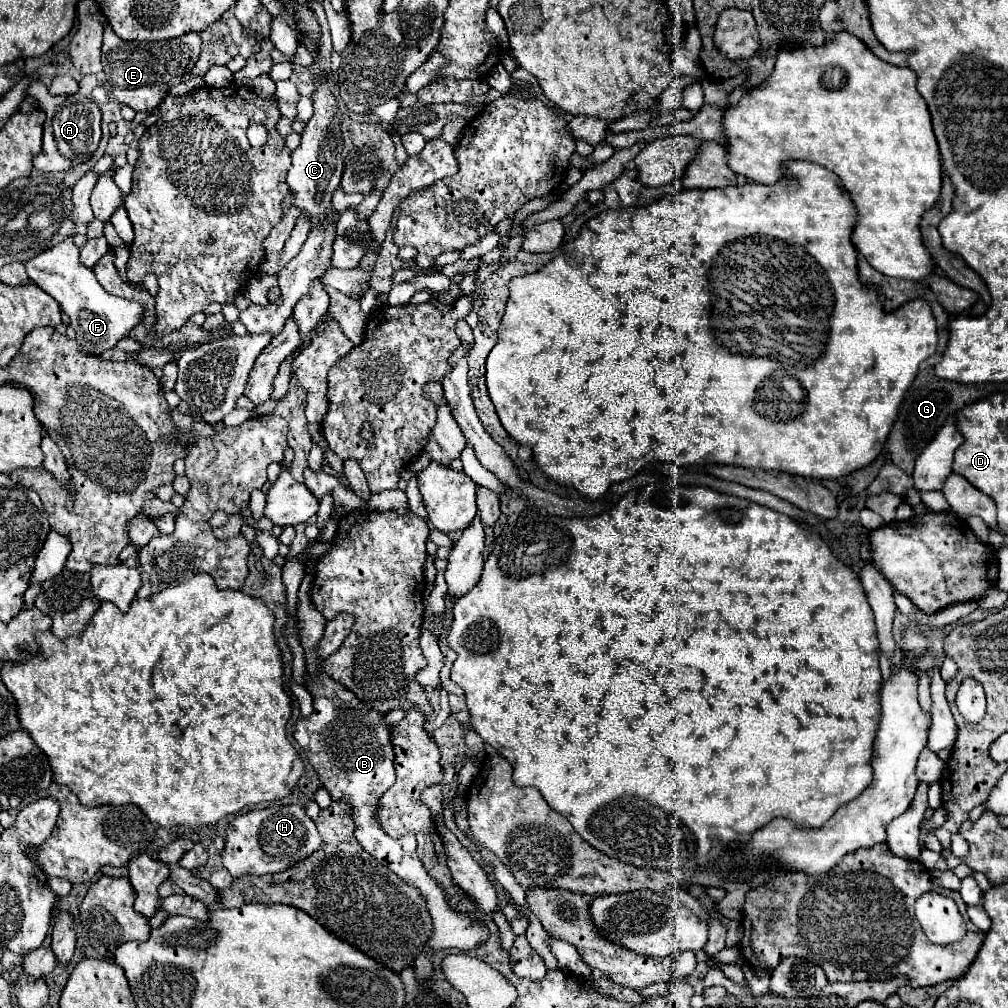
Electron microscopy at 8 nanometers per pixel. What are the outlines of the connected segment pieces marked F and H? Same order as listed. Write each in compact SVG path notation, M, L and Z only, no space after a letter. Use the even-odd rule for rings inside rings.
M73 239L61 241L55 247L35 255L31 261L23 263L29 279L45 289L69 315L71 327L77 333L77 343L87 355L101 355L113 349L121 339L129 337L129 333L143 321L143 307L135 301L115 297L107 293L97 281L93 269L85 267L79 259L79 247L75 247Z
M273 805L267 809L247 811L235 817L227 827L225 849L221 853L223 867L233 875L267 875L289 869L291 865L303 861L321 845L321 837L315 823L305 815L299 805Z

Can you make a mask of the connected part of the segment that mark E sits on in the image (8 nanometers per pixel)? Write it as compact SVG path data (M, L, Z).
M99 13L105 37L103 37L103 71L113 87L113 95L119 99L119 103L129 105L135 111L153 111L163 97L169 93L171 87L179 85L183 77L189 75L193 65L199 59L201 53L201 35L199 33L187 33L177 39L169 41L149 41L149 43L133 43L133 41L121 41L113 29L107 25L107 19L103 13Z

